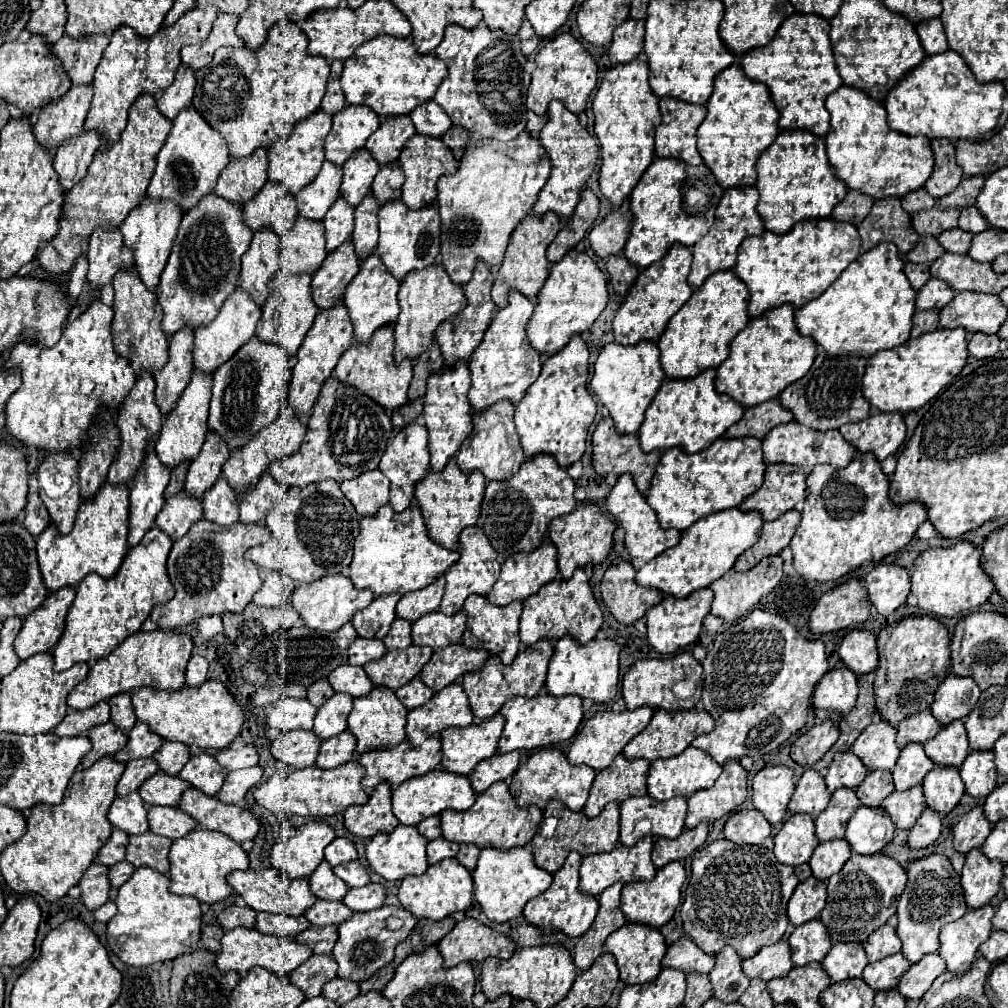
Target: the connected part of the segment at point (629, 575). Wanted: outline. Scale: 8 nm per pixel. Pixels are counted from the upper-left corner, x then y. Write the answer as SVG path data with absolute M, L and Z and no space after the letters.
M619 562L605 570L601 598L611 616L621 624L633 624L643 618L651 606L663 600L661 592L635 584L635 568L629 562Z

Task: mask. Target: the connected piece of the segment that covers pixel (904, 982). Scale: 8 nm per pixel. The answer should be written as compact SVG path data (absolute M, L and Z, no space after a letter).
M939 954L923 956L919 962L911 964L911 968L903 974L899 982L899 992L907 1000L919 1000L941 972L945 972L945 962Z

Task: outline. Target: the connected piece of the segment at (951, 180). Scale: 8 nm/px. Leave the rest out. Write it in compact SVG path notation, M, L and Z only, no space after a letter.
M933 140L931 142L933 156L935 156L935 168L931 178L925 184L925 190L933 198L941 198L963 180L963 172L955 162L955 144L949 140Z

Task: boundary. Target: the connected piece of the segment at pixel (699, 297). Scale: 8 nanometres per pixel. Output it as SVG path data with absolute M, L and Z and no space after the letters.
M733 270L715 272L705 280L701 288L683 304L683 308L669 320L657 346L661 350L661 364L669 380L689 380L703 370L717 368L729 356L729 346L737 332L741 332L747 322L749 292L741 280L737 280Z

